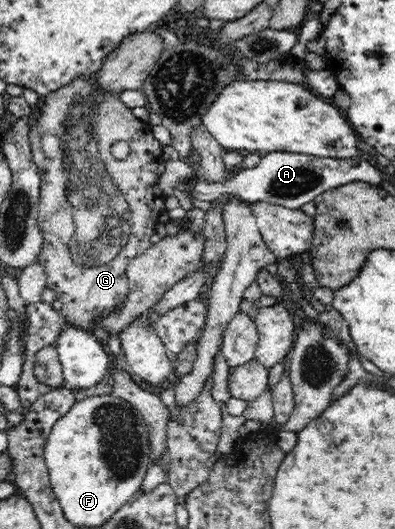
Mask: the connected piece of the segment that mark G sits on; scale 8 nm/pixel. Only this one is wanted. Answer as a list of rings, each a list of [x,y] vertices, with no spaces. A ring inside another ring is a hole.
[[[89,78],[89,80],[76,80],[73,84],[42,97],[38,105],[41,109],[41,117],[31,129],[29,135],[34,163],[37,164],[40,171],[41,186],[39,197],[41,205],[38,205],[38,227],[42,232],[44,242],[37,260],[39,260],[39,263],[45,268],[45,272],[47,272],[47,287],[54,289],[57,299],[63,303],[64,308],[61,314],[63,314],[65,322],[68,325],[77,324],[79,329],[85,329],[89,323],[97,321],[95,317],[101,317],[105,311],[118,309],[125,304],[129,293],[129,276],[127,276],[129,263],[137,255],[141,255],[152,246],[149,239],[156,233],[156,223],[159,222],[159,217],[168,211],[164,207],[166,195],[158,184],[159,168],[163,162],[164,146],[153,136],[149,123],[139,120],[131,114],[130,108],[125,106],[121,101],[120,94],[101,94],[101,92],[97,92],[95,86],[93,86],[92,78]],[[115,141],[129,143],[130,154],[126,159],[116,160],[111,152],[109,152],[111,145]]]

